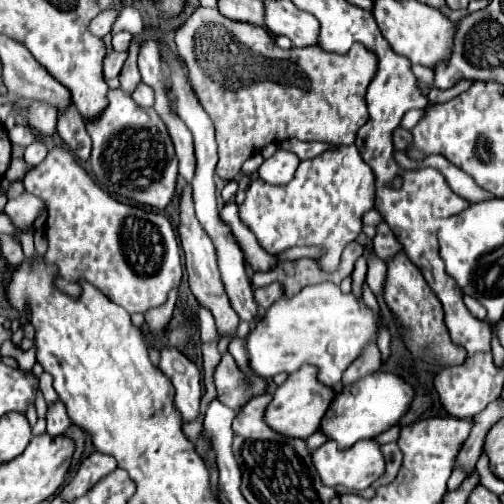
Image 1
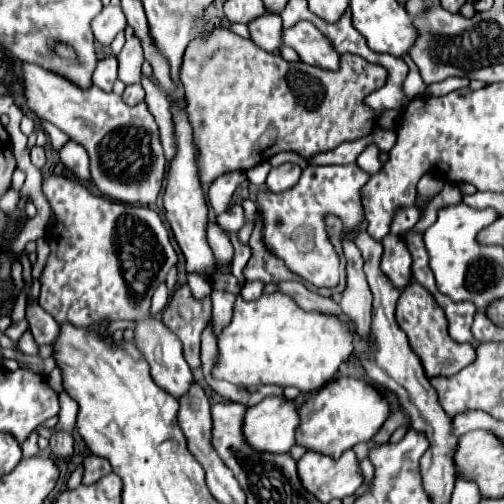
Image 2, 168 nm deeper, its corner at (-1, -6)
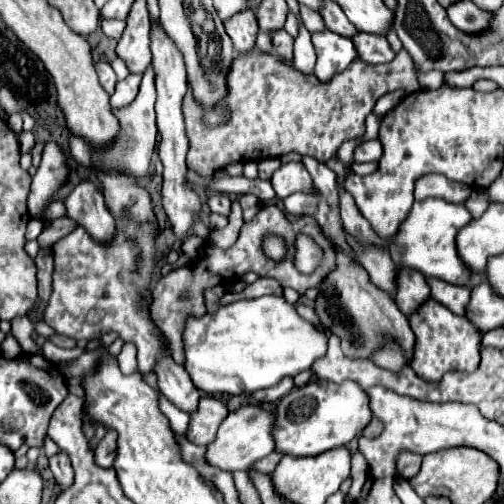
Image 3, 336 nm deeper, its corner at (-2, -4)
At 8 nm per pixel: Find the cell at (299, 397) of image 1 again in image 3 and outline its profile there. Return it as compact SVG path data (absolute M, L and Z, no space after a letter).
M245 405L237 411L231 411L219 425L215 441L211 441L211 445L207 445L207 453L205 459L209 465L215 465L223 471L239 471L239 469L249 469L249 465L253 465L255 461L263 459L265 455L269 455L275 447L273 443L273 435L271 435L271 425L273 425L273 413L255 407L255 405Z

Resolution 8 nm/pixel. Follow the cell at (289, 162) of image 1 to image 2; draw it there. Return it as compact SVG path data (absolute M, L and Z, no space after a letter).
M282 163L278 167L272 167L272 171L268 173L268 179L266 179L266 185L274 193L286 191L300 179L300 173L302 173L300 165L296 165L296 163Z

